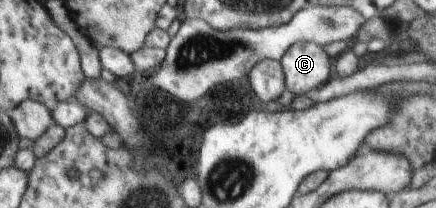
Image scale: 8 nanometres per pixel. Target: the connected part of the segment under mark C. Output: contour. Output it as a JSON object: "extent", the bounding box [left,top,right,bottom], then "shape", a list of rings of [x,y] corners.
{"extent":[280,42,331,95],"shape":[[[298,42],[280,58],[286,89],[304,95],[311,88],[324,85],[331,76],[329,55],[316,42]]]}

